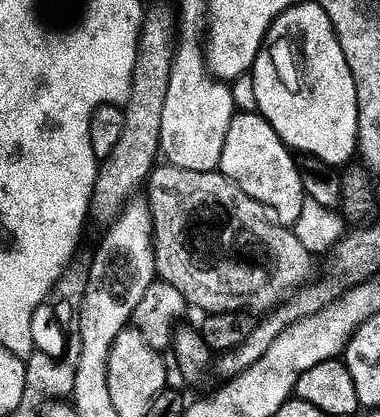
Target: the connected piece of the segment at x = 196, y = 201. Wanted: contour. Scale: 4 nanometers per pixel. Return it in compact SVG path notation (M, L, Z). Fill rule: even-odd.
M158 165L150 172L149 187L157 278L180 289L193 310L195 307L206 315L251 311L262 317L272 313L311 278L315 256L297 240L291 228L281 227L260 201L248 197L248 193L226 175L218 171L189 171Z

